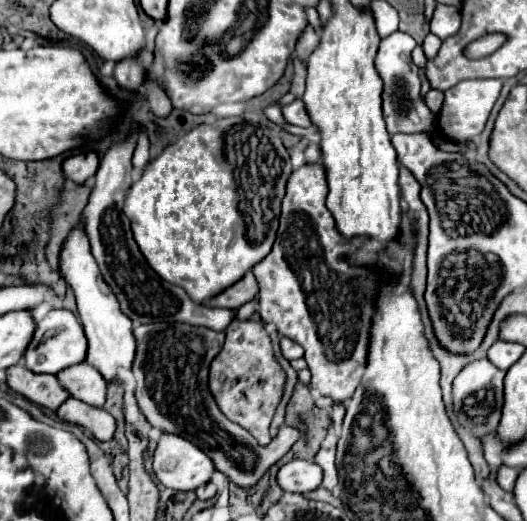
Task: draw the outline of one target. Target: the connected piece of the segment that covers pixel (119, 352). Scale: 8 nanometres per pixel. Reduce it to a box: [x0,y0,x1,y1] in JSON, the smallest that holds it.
[60,226,136,382]

